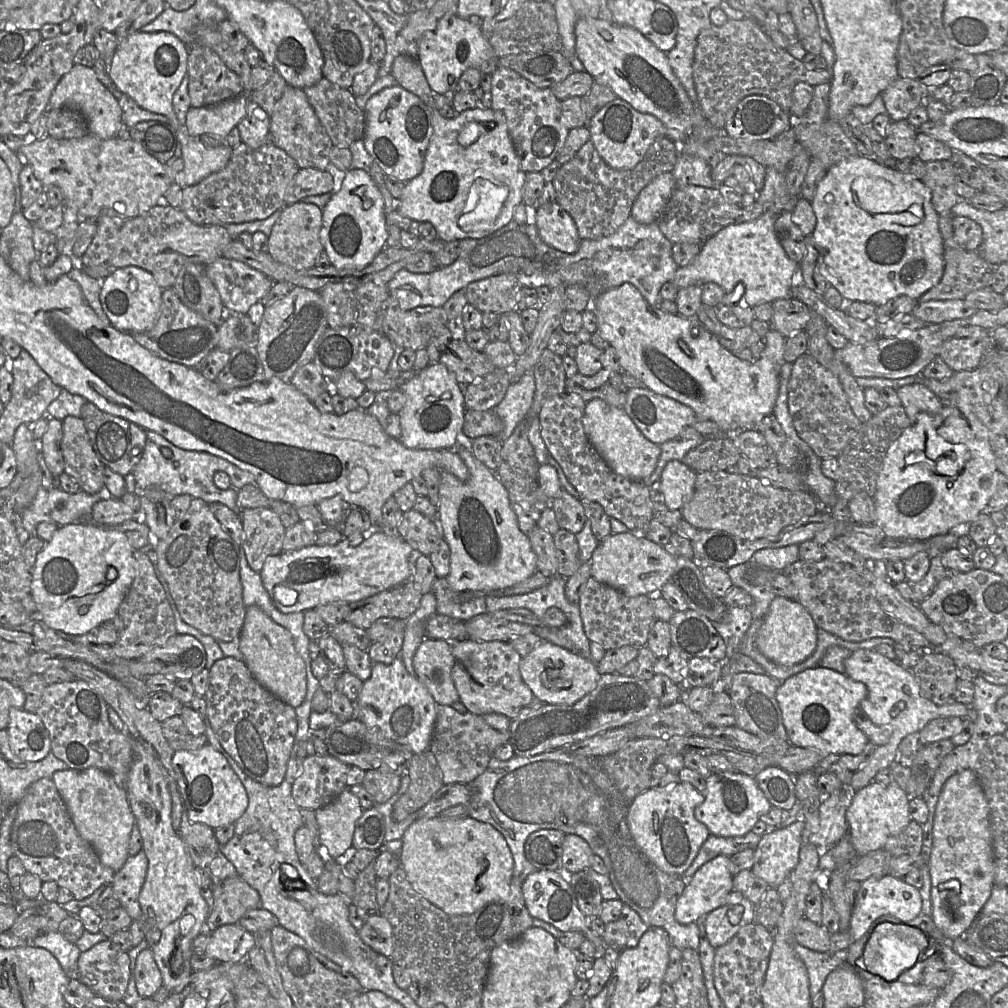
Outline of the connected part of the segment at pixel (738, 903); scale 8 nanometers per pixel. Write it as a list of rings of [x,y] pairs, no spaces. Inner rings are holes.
[[[732,891],[725,904],[706,915],[705,932],[715,949],[726,944],[744,926],[754,923],[755,905],[740,892]]]

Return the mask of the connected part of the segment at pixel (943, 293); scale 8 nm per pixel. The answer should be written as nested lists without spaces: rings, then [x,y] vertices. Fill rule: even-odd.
[[[942,213],[939,218],[939,229],[944,240],[944,273],[940,282],[925,292],[918,303],[931,300],[965,300],[965,297],[972,291],[990,287],[998,265],[991,264],[979,256],[976,250],[967,251],[957,245],[954,240],[953,218],[951,213]]]

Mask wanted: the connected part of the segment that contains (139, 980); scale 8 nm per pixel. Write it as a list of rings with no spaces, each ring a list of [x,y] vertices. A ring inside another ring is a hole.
[[[149,948],[141,951],[136,959],[135,981],[141,998],[152,998],[163,985],[161,972]]]

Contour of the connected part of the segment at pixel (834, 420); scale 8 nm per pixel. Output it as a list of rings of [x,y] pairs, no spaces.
[[[808,353],[793,362],[787,405],[796,432],[822,459],[837,457],[862,424],[853,413],[838,378]]]

